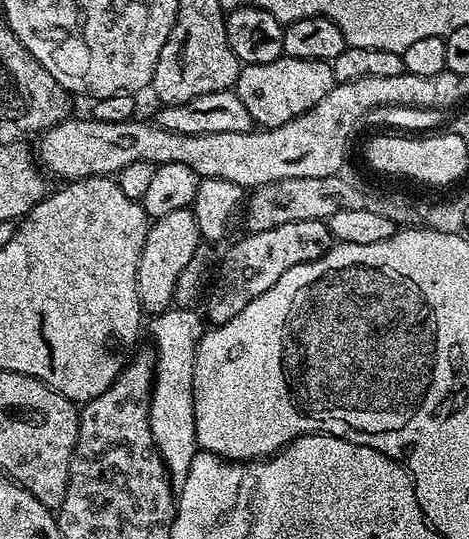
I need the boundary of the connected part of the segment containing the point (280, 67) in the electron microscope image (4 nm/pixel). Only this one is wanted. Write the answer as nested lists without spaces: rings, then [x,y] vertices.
[[[283,56],[272,63],[252,63],[242,65],[238,71],[238,82],[233,92],[238,94],[240,103],[248,107],[255,126],[275,129],[316,107],[335,84],[334,66],[329,61],[316,59],[296,59]]]

